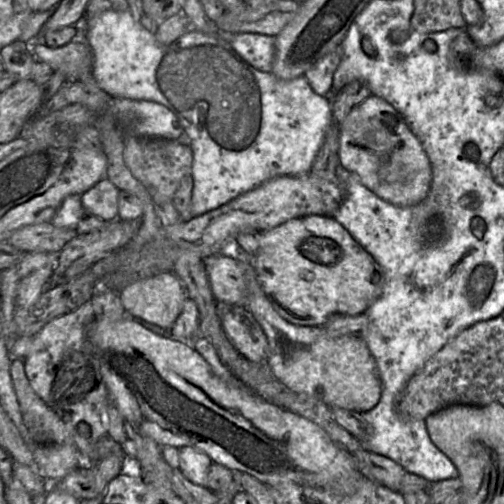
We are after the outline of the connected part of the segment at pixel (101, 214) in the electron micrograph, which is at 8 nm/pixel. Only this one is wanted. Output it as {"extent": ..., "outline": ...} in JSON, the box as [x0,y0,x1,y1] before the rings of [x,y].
{"extent":[81,178,119,221],"outline":[[[103,178],[81,195],[82,206],[87,212],[98,218],[113,221],[118,218],[119,191],[111,180]]]}

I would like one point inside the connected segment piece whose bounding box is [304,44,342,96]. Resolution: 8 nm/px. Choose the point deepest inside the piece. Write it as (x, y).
(320, 76)

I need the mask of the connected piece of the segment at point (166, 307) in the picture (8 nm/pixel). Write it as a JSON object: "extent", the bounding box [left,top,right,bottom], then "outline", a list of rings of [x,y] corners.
{"extent":[121,272,187,329],"outline":[[[162,272],[134,281],[121,291],[121,301],[127,316],[141,318],[165,329],[173,326],[187,298],[184,284],[173,272]]]}

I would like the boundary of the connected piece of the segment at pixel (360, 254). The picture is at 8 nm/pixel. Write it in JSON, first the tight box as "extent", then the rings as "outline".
{"extent":[253,216,385,327],"outline":[[[331,216],[293,218],[263,232],[253,267],[275,312],[300,326],[321,327],[336,315],[364,314],[385,286],[378,262]]]}

